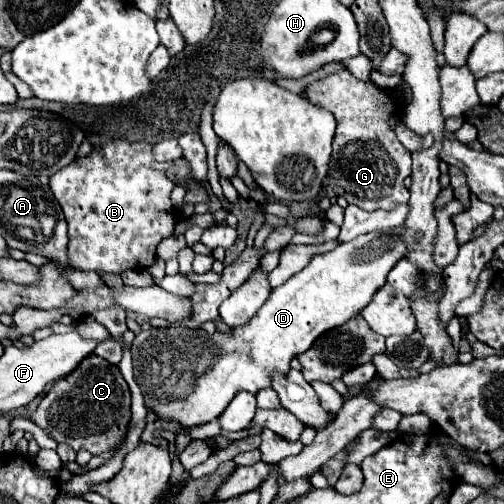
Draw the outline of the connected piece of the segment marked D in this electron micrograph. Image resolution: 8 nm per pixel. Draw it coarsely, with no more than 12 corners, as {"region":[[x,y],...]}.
{"region":[[403,226],[317,254],[247,324],[135,336],[147,410],[191,430],[371,302]]}

